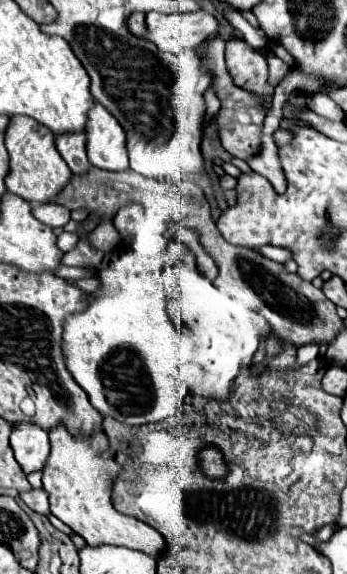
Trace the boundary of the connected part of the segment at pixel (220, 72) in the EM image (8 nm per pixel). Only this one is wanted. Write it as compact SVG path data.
M220 36L208 40L206 44L200 44L196 48L196 58L200 60L200 68L210 74L212 78L212 88L216 92L216 96L222 102L220 112L216 114L216 124L218 124L218 136L222 146L226 148L226 152L230 152L236 158L248 160L250 156L254 156L260 148L260 136L262 136L262 124L264 124L264 108L258 104L258 96L252 92L246 92L242 88L238 88L236 84L232 84L232 78L226 70L224 64L224 40Z

